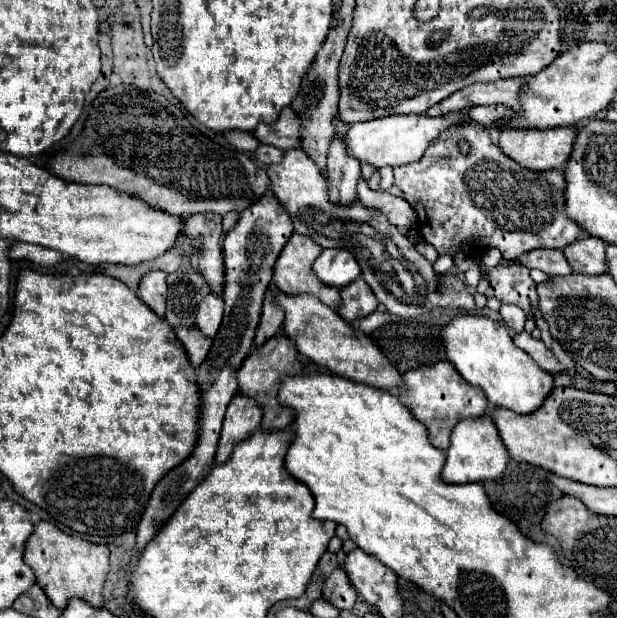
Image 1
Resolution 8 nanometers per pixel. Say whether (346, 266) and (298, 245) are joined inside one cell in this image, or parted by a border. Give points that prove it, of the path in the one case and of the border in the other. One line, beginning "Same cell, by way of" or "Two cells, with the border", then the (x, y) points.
Two cells, with the border (322, 249), (321, 254), (319, 254), (319, 257), (313, 262), (312, 265), (314, 275), (318, 278), (318, 281), (322, 283), (323, 286), (339, 290)

